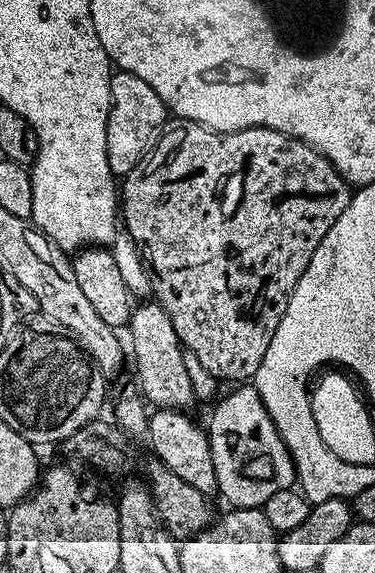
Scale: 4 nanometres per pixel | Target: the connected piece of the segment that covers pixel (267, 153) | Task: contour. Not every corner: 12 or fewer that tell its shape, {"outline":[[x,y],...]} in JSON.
{"outline":[[168,126],[121,223],[179,342],[251,381],[353,191],[264,127]]}

